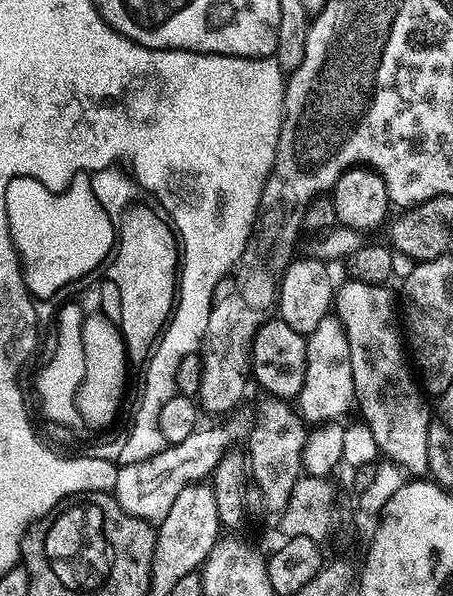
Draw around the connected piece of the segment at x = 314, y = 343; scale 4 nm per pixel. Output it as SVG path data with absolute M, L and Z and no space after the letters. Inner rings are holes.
M330 315L326 319L322 319L322 323L318 323L318 327L314 327L312 333L307 334L306 340L308 342L306 383L302 383L302 391L298 398L298 412L308 423L335 422L337 419L343 418L342 415L348 408L350 410L353 408L356 399L354 371L350 367L350 343L346 339L344 324L341 323L339 317Z

